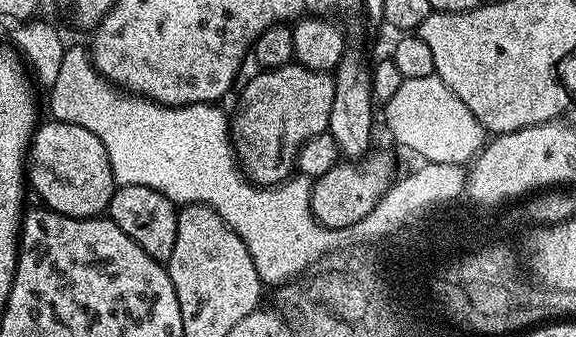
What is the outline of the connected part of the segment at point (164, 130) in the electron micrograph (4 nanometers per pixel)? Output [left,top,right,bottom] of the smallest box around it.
[87,83,339,282]

